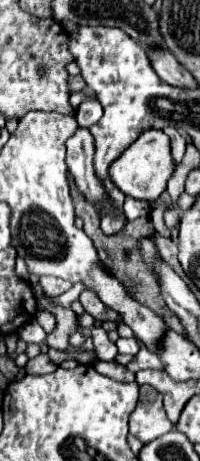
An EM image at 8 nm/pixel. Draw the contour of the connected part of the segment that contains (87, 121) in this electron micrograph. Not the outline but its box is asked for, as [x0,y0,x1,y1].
[76,100,102,128]

